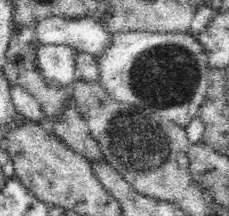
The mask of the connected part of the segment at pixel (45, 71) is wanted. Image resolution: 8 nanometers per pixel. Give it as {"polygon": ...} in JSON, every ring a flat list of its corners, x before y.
{"polygon":[[38,45,36,63,46,81,70,88,76,80,75,64,78,53,69,45]]}

